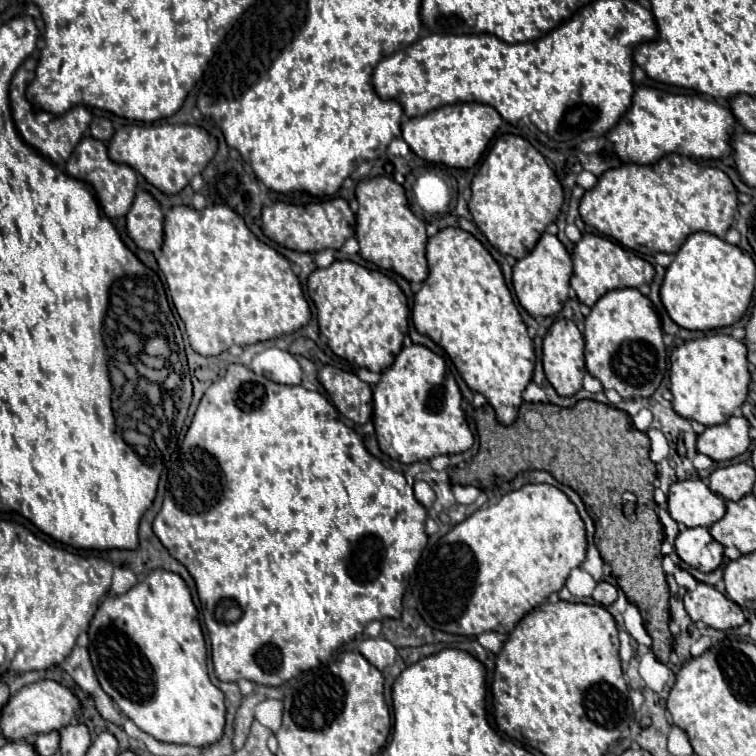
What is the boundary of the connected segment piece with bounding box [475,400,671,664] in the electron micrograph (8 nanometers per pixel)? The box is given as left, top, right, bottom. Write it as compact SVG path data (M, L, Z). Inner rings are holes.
M579 400L573 408L559 408L559 406L551 406L545 414L547 420L547 430L543 432L535 432L525 428L525 420L523 416L519 416L513 424L503 426L497 422L495 412L489 404L481 406L483 410L477 410L475 414L475 424L477 424L477 432L479 432L479 454L483 456L483 460L489 464L489 468L493 470L493 474L497 476L505 476L505 478L513 478L517 472L521 470L547 470L549 474L553 474L561 484L571 486L581 498L591 515L595 516L595 544L599 544L599 552L603 556L605 562L611 564L613 568L613 576L619 584L619 588L625 592L625 596L629 598L629 602L633 602L635 606L639 606L643 620L647 622L647 634L653 638L653 646L651 650L655 652L657 660L663 664L669 664L669 654L671 654L671 632L669 632L669 586L665 582L665 572L661 568L661 544L665 538L663 532L663 524L659 522L659 516L655 512L657 504L653 500L653 490L655 490L655 478L657 478L657 468L649 458L649 438L645 432L639 432L633 424L627 412L617 410L609 404L601 404L595 400ZM623 492L633 492L637 496L637 520L631 522L623 516L623 502L621 496Z

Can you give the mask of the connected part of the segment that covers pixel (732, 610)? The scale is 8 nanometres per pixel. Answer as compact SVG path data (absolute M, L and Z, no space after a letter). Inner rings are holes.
M699 584L693 592L683 596L685 610L693 622L703 622L715 630L729 630L745 624L743 610L725 594L709 584Z

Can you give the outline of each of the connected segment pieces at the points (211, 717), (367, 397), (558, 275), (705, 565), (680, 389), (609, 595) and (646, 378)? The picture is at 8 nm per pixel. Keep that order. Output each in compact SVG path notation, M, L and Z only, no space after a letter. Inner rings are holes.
M151 570L125 594L107 594L89 624L89 654L101 688L143 732L163 742L209 746L223 736L225 696L207 674L207 648L187 582L167 570Z
M323 366L319 370L319 382L331 396L335 408L351 422L365 424L373 412L371 386L357 378L353 372L345 372L335 366Z
M545 232L537 246L521 260L517 260L517 264L513 266L513 290L515 296L519 300L519 304L533 316L555 316L567 296L569 296L569 278L573 272L573 262L571 256L567 252L567 248L561 244L561 240L549 232Z
M699 526L683 530L675 540L675 550L685 564L701 572L713 572L721 564L725 548L709 534L707 528Z
M711 334L689 340L677 346L671 354L671 394L673 408L687 420L697 420L705 426L727 422L737 408L747 400L749 390L749 362L743 342L725 334Z
M599 582L595 592L593 592L593 600L597 604L609 606L609 604L613 604L617 600L617 588L613 584L609 584L609 582Z
M635 288L611 290L591 308L591 314L585 318L585 364L591 376L601 380L605 390L617 390L621 398L647 398L651 396L665 372L667 372L667 348L663 342L663 328L653 310L653 304Z

